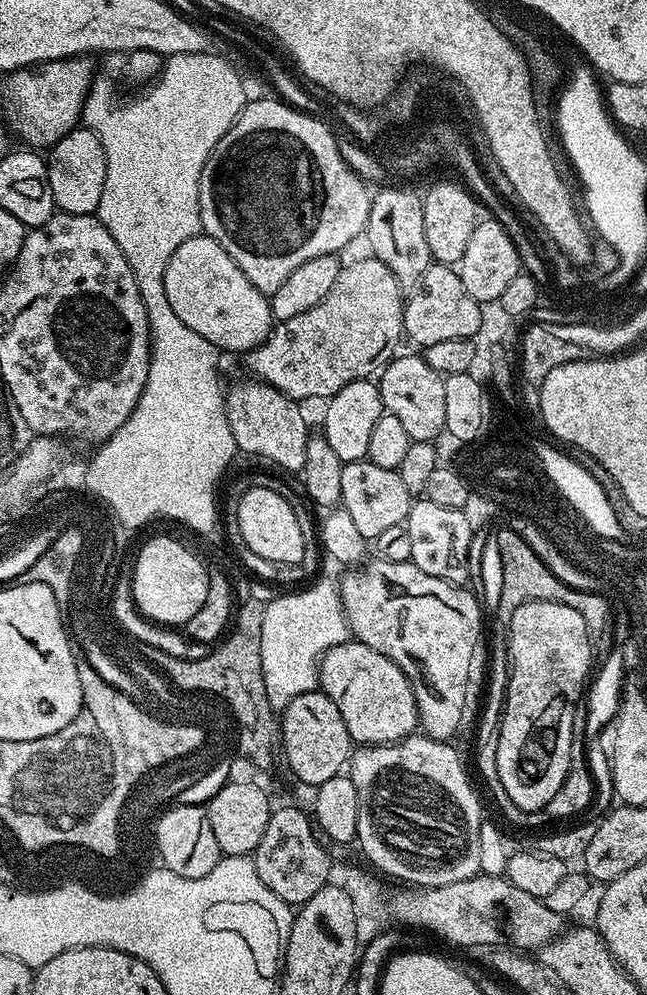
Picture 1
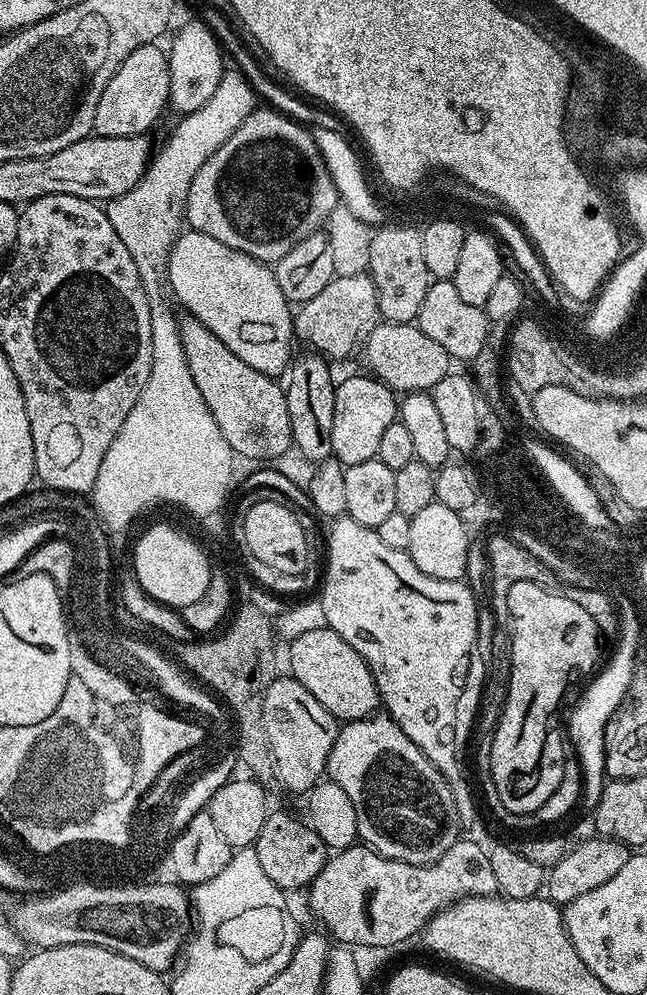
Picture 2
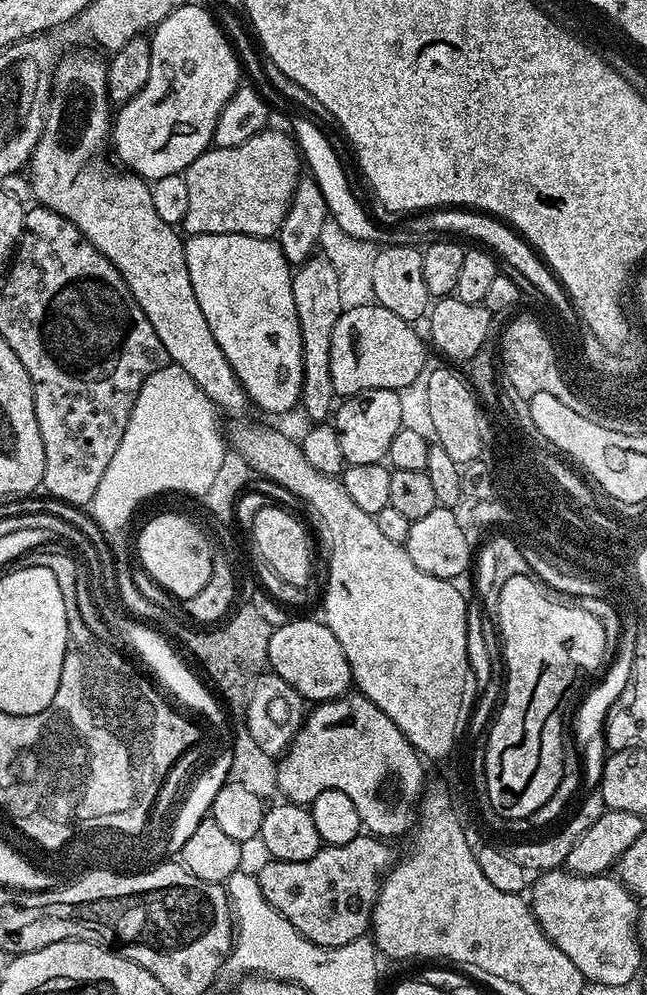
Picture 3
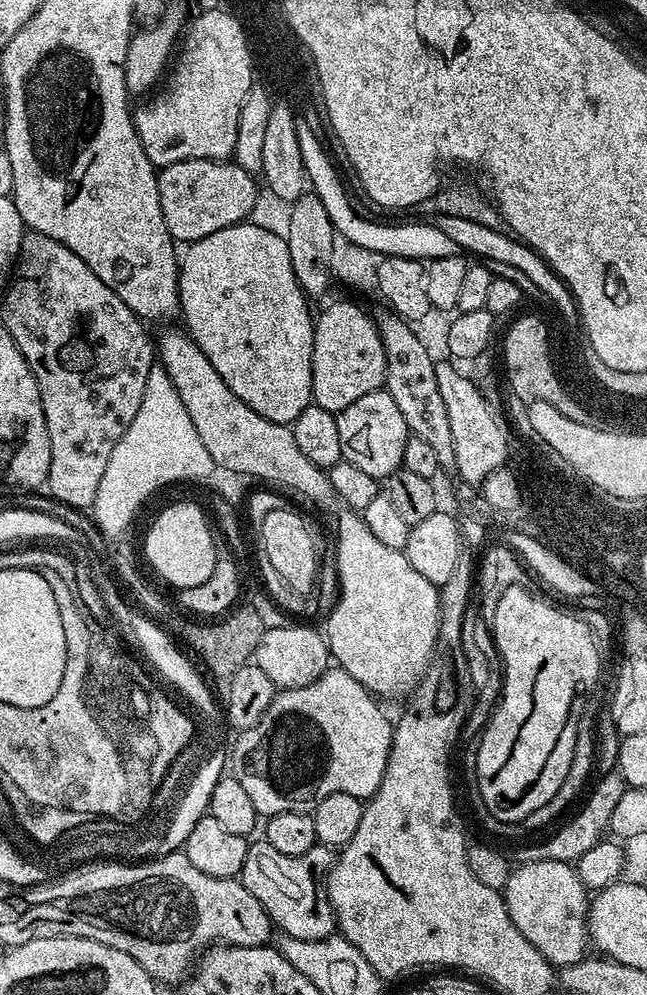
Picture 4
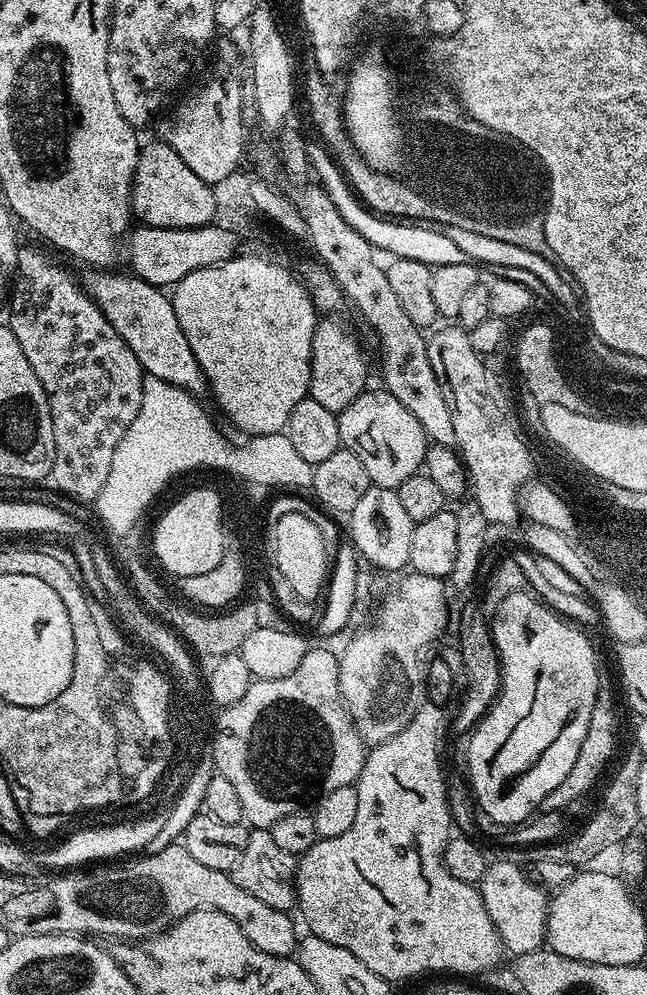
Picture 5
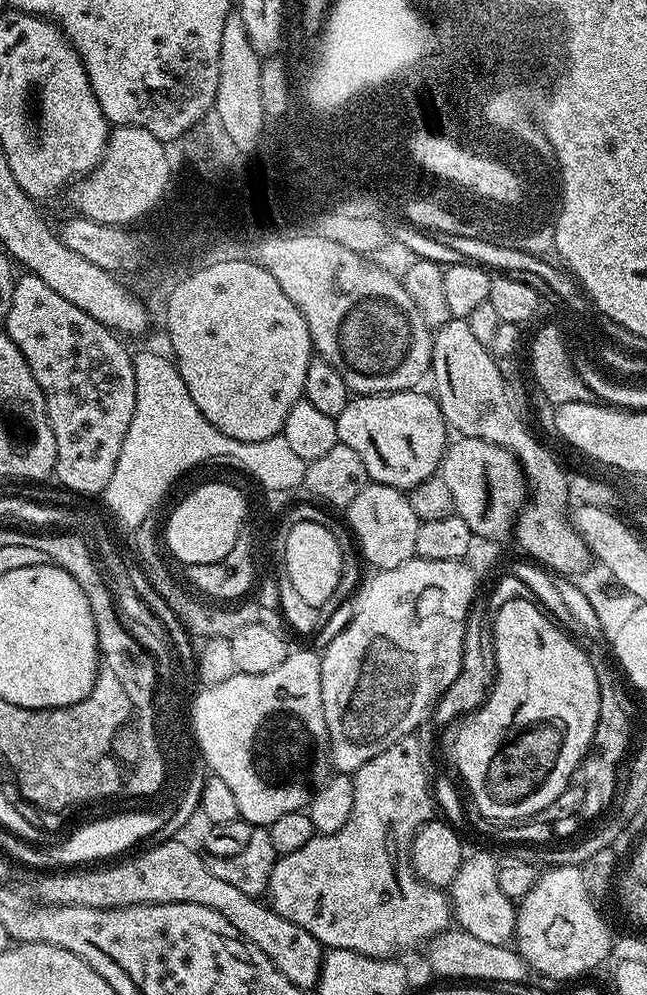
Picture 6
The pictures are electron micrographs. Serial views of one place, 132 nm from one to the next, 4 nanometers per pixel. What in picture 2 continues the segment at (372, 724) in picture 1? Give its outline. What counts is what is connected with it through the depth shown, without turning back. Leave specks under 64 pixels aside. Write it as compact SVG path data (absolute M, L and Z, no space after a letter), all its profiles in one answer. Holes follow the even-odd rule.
M327 626L318 630L306 630L306 634L298 634L287 645L288 668L293 680L302 682L326 710L336 717L337 721L363 720L373 715L381 707L380 692L376 688L376 680L367 662L337 634Z

